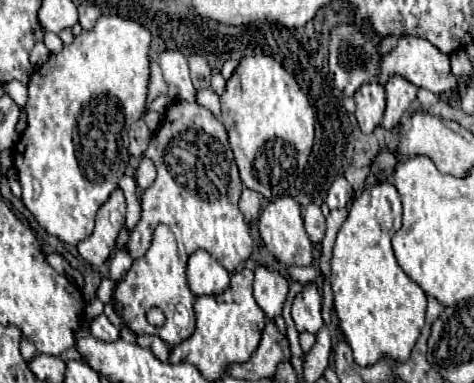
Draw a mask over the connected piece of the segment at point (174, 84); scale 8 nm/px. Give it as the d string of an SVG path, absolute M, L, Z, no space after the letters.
M164 51L160 53L160 67L164 79L168 85L168 95L172 99L186 99L194 101L196 99L196 89L190 81L188 73L188 61L180 51Z

